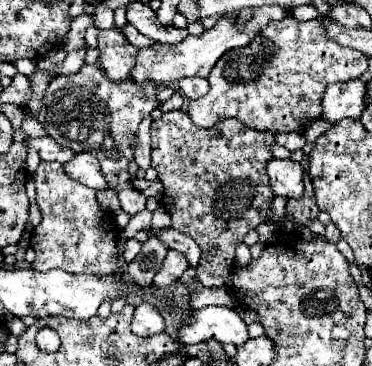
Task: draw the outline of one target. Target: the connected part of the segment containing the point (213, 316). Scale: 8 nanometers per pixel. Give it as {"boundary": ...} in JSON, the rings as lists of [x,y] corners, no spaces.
{"boundary":[[[202,307],[198,311],[192,311],[188,317],[186,325],[180,325],[176,331],[176,341],[182,345],[194,345],[194,343],[204,343],[204,341],[218,341],[218,343],[232,343],[232,345],[242,345],[248,341],[246,333],[246,323],[240,319],[240,315],[230,309],[230,307]]]}

